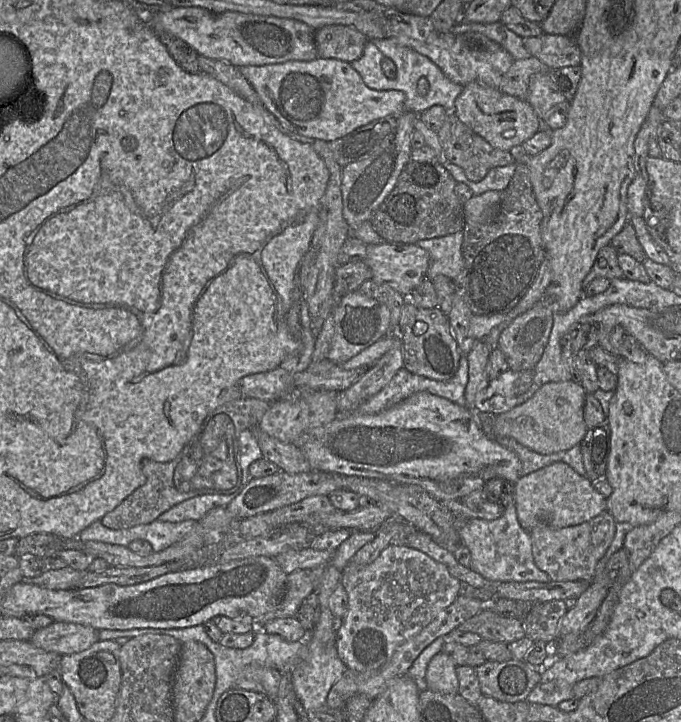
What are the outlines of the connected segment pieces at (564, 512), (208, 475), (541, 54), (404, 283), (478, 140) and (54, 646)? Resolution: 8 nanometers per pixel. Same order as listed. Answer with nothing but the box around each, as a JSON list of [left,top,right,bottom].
[[514,462,607,532],[101,397,272,529],[523,33,581,70],[363,244,429,297],[437,112,515,182],[29,621,100,656]]

